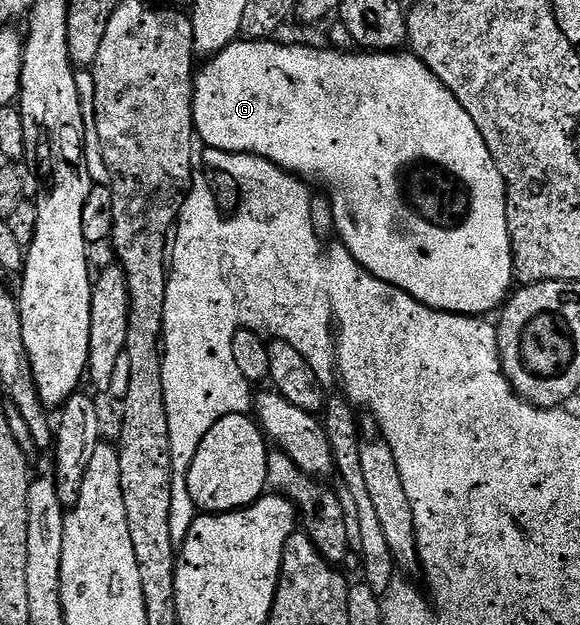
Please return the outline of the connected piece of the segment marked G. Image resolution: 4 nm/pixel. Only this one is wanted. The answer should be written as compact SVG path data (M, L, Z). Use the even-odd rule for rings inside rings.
M238 39L208 61L205 69L196 73L193 81L193 126L200 143L205 148L224 152L250 152L262 156L285 171L299 174L305 182L314 180L329 196L334 208L336 235L345 249L375 278L403 290L415 297L420 304L435 308L439 312L455 312L462 316L484 317L485 312L496 313L508 301L515 284L513 275L513 247L507 226L505 205L505 183L499 174L479 126L467 110L451 94L445 85L420 58L409 50L371 52L357 50L336 52L333 48L308 48L305 44L273 44L272 39Z

